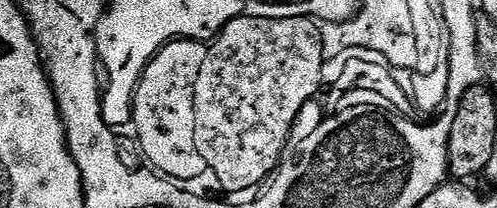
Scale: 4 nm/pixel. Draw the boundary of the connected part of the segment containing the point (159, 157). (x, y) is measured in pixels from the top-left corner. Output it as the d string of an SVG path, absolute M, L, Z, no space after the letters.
M173 45L169 47L165 53L163 49L157 49L149 56L144 56L143 71L135 81L135 95L137 95L137 119L133 117L133 121L129 125L132 136L139 139L139 151L141 152L141 161L155 161L157 165L161 165L163 169L167 169L165 173L173 173L179 177L193 177L197 173L201 173L203 169L203 161L201 157L195 153L193 149L193 141L191 141L191 131L193 131L193 111L191 111L191 89L197 77L197 71L203 63L203 49L199 45Z

